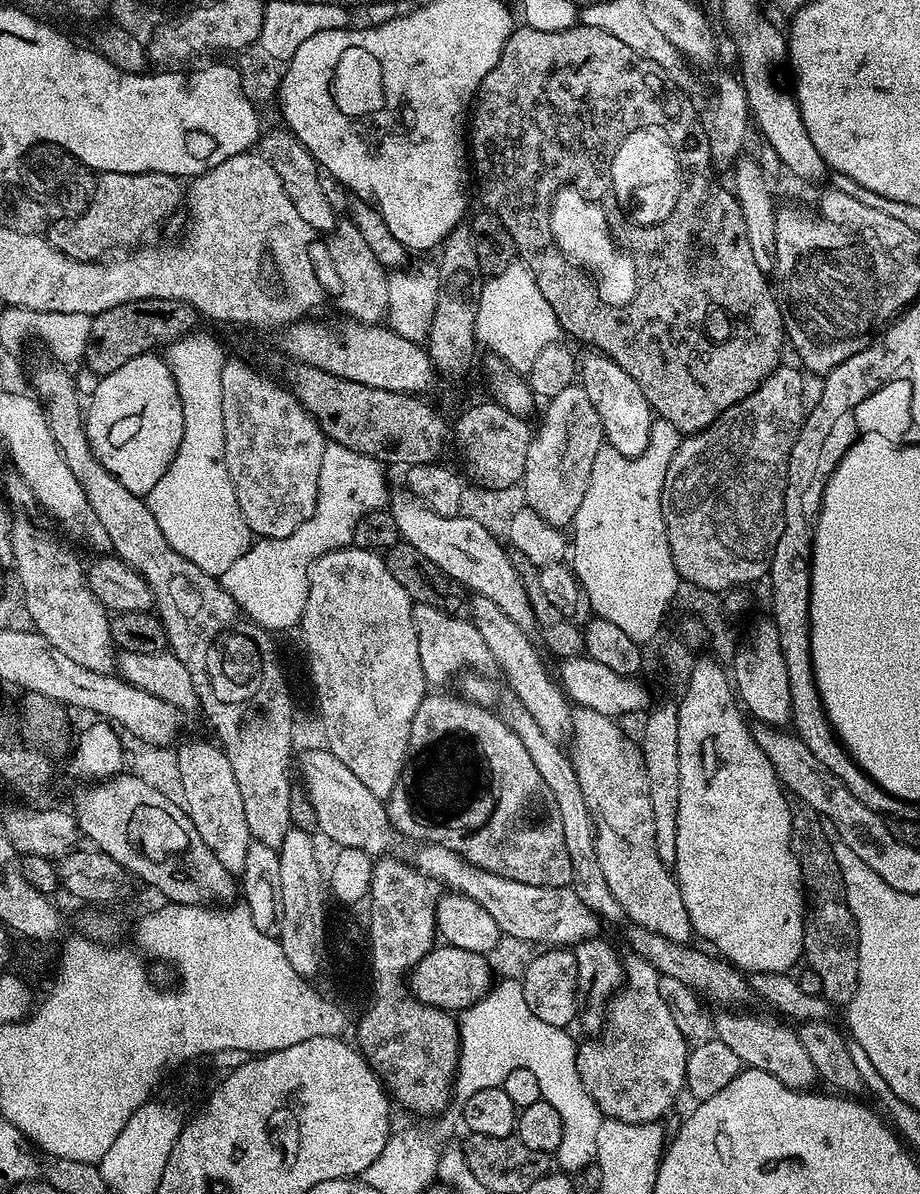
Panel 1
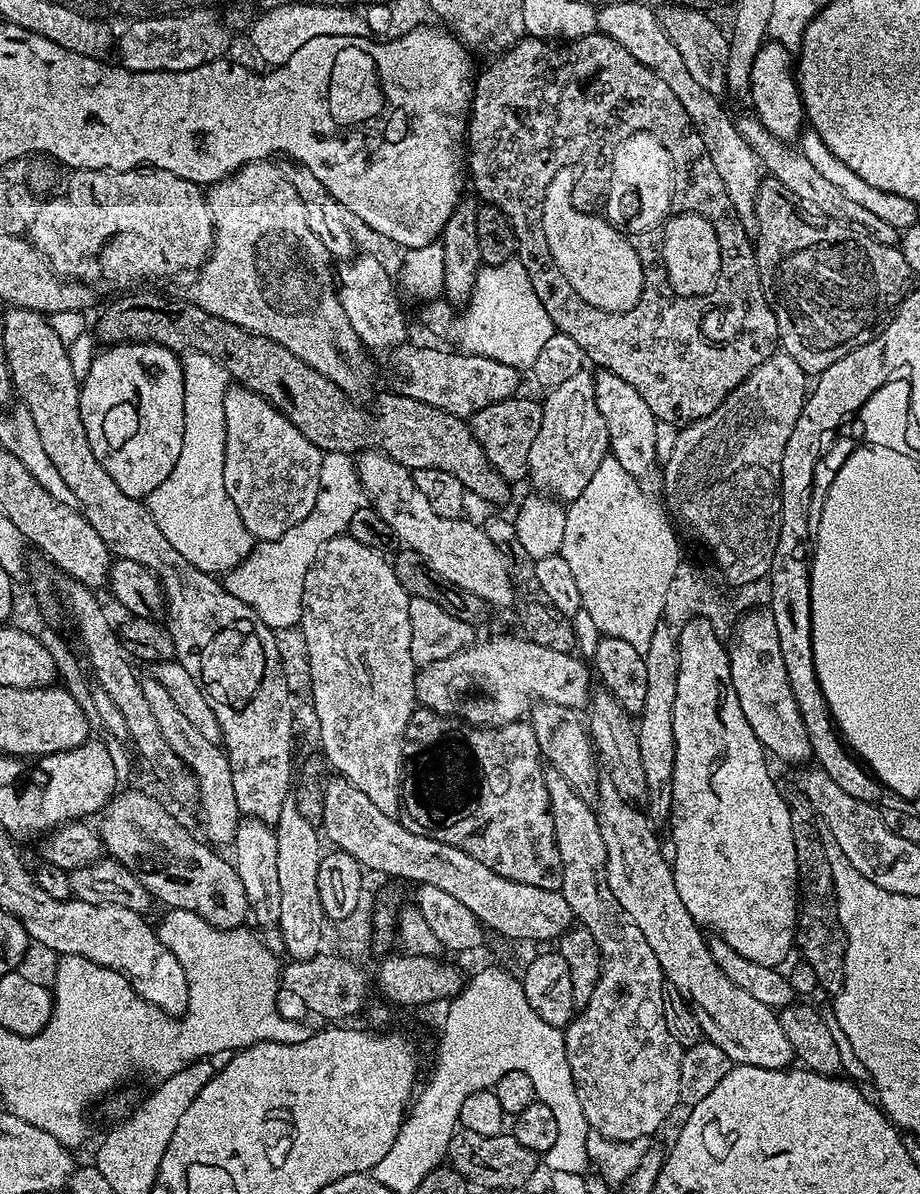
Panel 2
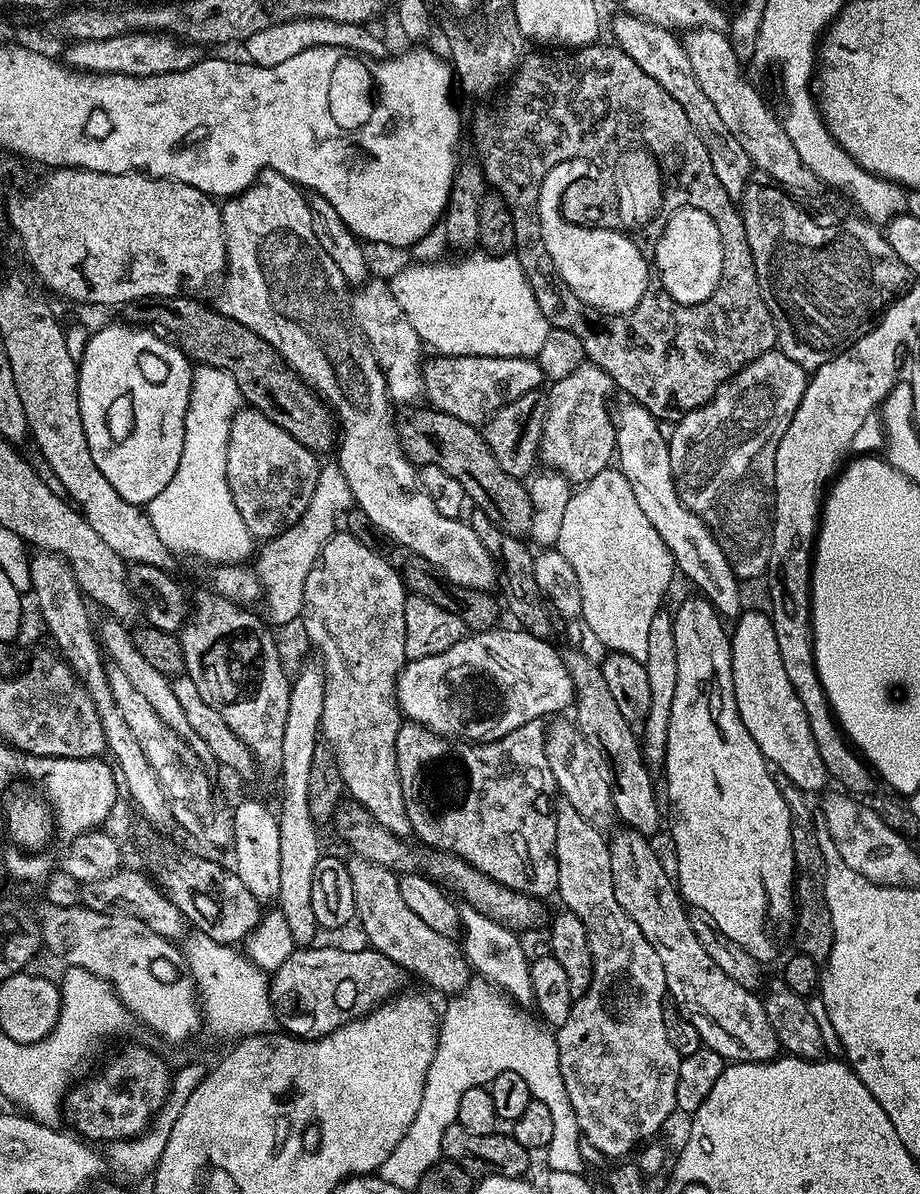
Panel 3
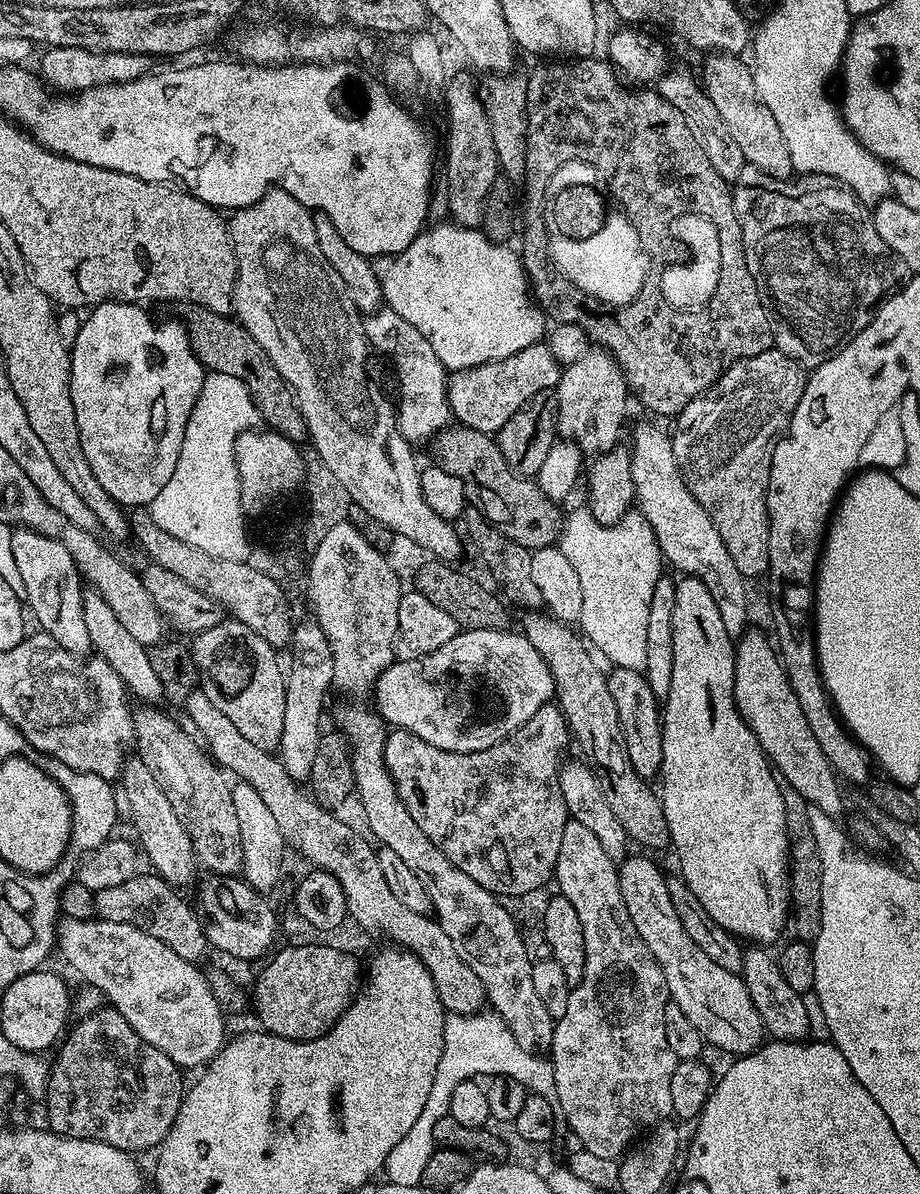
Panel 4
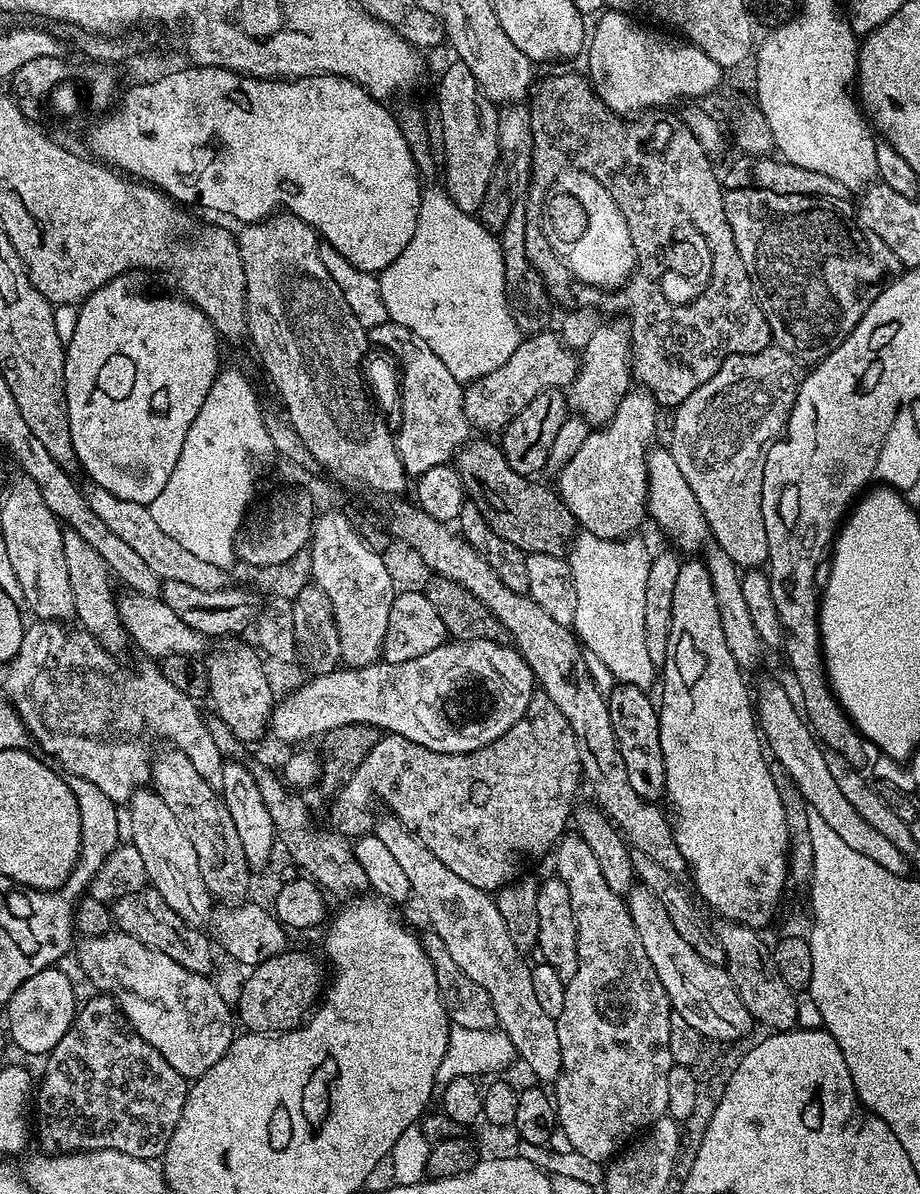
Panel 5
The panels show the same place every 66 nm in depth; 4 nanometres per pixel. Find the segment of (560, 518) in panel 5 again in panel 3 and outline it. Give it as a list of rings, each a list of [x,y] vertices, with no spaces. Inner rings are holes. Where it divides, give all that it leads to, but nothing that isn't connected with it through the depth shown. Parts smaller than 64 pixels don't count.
[[[435,410],[427,411],[421,416],[412,416],[404,425],[402,423],[399,425],[400,445],[404,448],[405,456],[417,466],[433,464],[438,466],[438,470],[446,470],[446,474],[450,474],[450,478],[458,478],[458,482],[462,482],[465,497],[471,503],[473,500],[476,503],[475,507],[487,514],[499,528],[506,530],[506,534],[521,538],[527,537],[532,521],[532,502],[525,481],[506,474],[506,470],[502,470],[502,466],[498,466],[498,458],[494,458],[483,431],[477,425],[462,422],[462,418],[454,418],[454,414]]]

